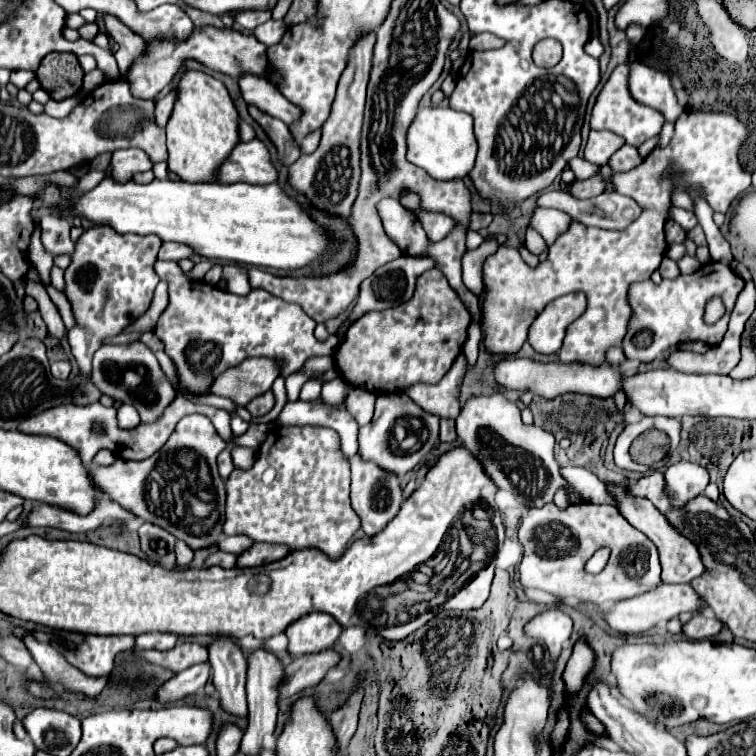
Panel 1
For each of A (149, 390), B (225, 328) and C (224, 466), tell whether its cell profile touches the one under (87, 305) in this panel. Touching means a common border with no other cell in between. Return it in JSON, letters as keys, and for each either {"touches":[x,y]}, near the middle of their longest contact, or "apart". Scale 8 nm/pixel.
{"A":{"touches":[92,357]},"B":{"touches":[155,270]},"C":"apart"}

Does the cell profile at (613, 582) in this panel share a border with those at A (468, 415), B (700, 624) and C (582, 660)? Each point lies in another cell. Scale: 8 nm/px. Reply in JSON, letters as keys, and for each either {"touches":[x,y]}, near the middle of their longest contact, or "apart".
{"A":{"touches":[540,507]},"B":"apart","C":"apart"}

